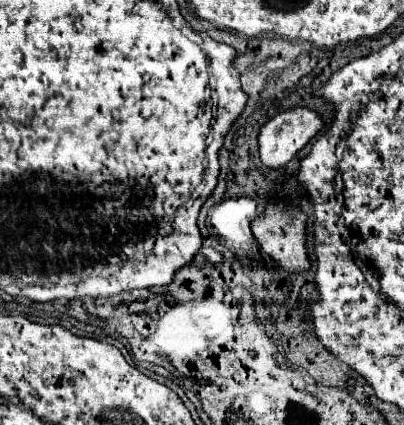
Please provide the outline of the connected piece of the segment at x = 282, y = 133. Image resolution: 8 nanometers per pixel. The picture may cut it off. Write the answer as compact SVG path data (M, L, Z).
M309 108L277 114L259 130L259 158L267 168L283 168L319 130L323 122Z

